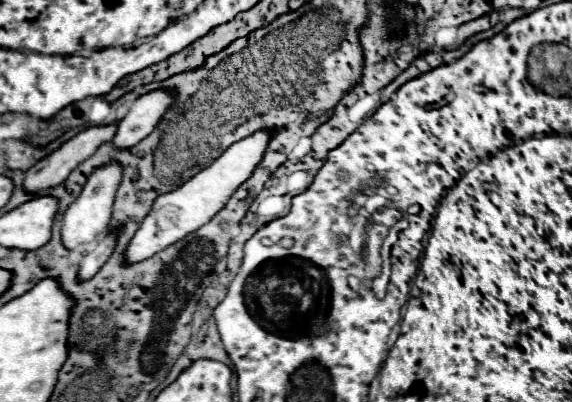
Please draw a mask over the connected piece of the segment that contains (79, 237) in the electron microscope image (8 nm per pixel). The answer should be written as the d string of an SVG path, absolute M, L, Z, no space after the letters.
M108 163L100 169L96 169L96 173L92 173L92 177L88 177L88 183L84 185L80 197L66 209L64 217L62 217L62 243L66 249L78 249L84 243L90 243L96 235L100 235L110 219L112 219L112 205L114 205L114 195L116 189L122 181L122 173L120 173L120 165L116 163Z

